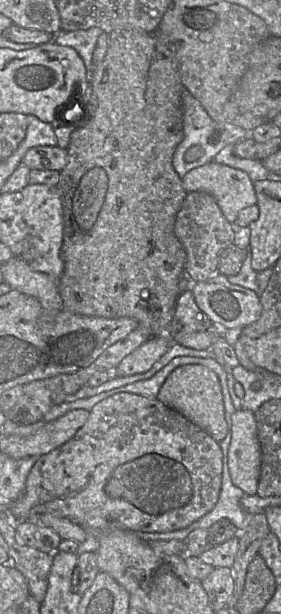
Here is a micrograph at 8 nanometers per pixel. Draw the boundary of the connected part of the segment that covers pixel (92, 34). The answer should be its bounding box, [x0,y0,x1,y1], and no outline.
[53,27,103,74]

